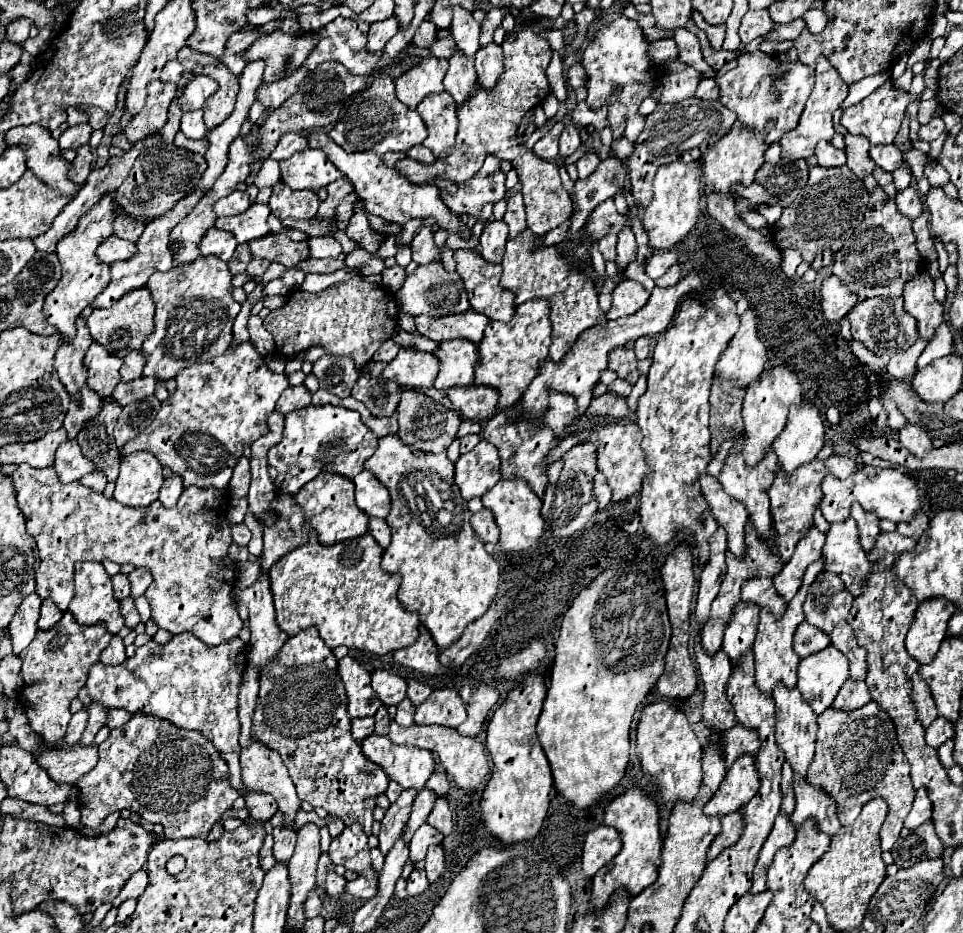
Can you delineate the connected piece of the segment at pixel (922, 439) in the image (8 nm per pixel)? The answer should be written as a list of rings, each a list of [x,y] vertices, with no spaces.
[[[906,424],[906,428],[898,434],[898,438],[900,438],[900,444],[906,450],[910,450],[916,458],[924,458],[934,448],[926,430],[922,430],[920,426],[914,426],[914,424]]]

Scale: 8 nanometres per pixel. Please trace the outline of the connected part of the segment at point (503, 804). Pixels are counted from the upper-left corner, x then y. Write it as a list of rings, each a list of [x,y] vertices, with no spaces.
[[[530,674],[518,688],[514,688],[502,706],[488,722],[486,746],[494,768],[480,800],[482,820],[486,830],[504,846],[534,840],[546,818],[552,796],[552,774],[548,758],[536,734],[536,722],[546,696],[544,678]]]

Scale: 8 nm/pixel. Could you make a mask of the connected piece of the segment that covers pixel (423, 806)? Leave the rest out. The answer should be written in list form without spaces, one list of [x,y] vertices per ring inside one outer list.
[[[424,788],[424,790],[418,792],[418,796],[416,796],[414,804],[412,804],[410,820],[408,820],[408,824],[406,824],[406,838],[408,838],[408,840],[412,838],[412,834],[416,832],[416,828],[426,822],[430,810],[434,808],[436,798],[438,798],[438,794],[434,794],[432,790],[426,790],[426,788]]]

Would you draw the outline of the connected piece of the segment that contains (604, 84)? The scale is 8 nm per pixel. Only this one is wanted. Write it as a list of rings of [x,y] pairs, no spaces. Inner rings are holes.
[[[620,16],[614,22],[610,22],[608,26],[602,26],[596,36],[590,40],[588,48],[584,50],[582,56],[582,66],[586,70],[588,82],[588,98],[586,104],[588,108],[596,110],[598,106],[604,104],[604,100],[608,98],[608,94],[614,90],[614,86],[622,86],[622,94],[618,96],[616,102],[610,104],[608,108],[608,124],[614,132],[614,138],[620,138],[624,132],[624,122],[630,114],[638,112],[640,102],[650,94],[650,90],[658,84],[656,76],[650,74],[650,68],[654,66],[654,62],[648,58],[646,46],[649,41],[640,29],[636,20]]]

